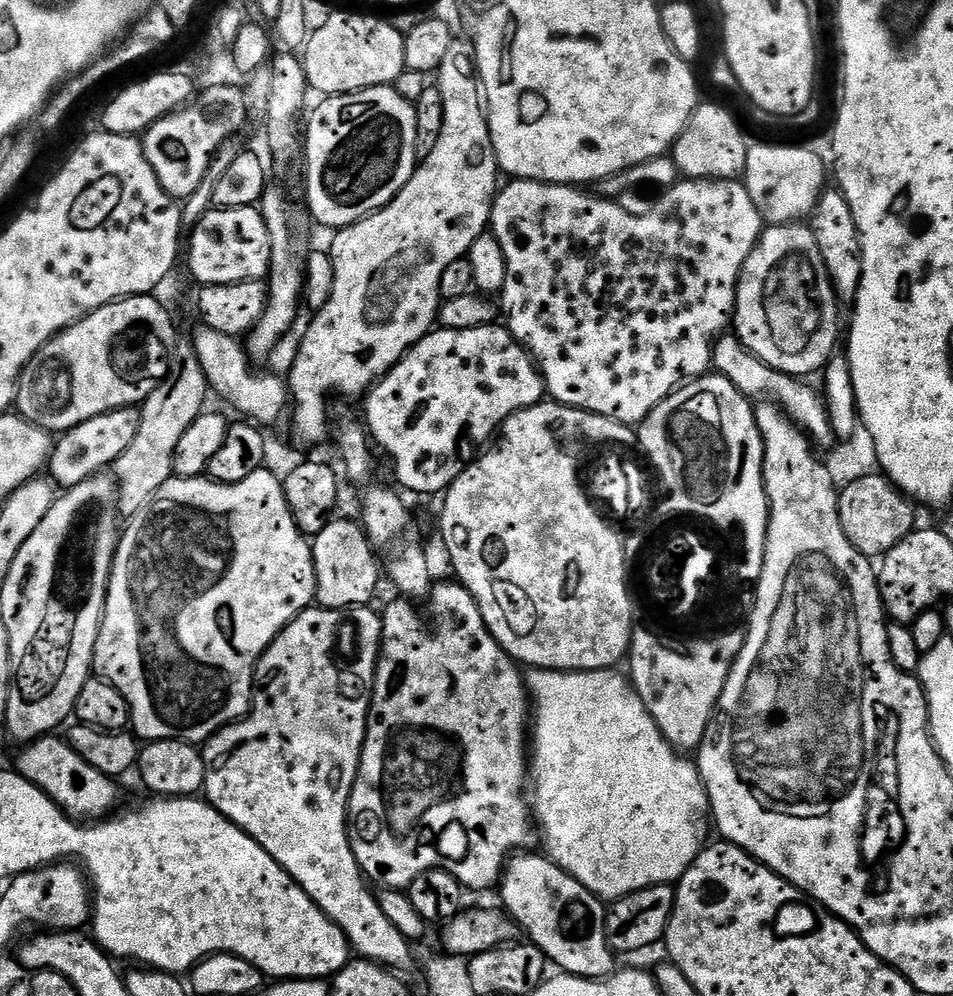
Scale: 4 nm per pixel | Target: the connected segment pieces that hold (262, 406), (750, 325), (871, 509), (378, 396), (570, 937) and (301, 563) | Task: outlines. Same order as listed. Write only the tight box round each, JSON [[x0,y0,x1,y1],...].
[[190,323,290,425],[734,222,842,378],[838,474,917,558],[362,324,545,494],[498,850,617,980],[92,467,316,746]]

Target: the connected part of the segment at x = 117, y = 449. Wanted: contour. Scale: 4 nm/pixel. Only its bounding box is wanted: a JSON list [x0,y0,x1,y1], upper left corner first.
[46,406,140,490]

